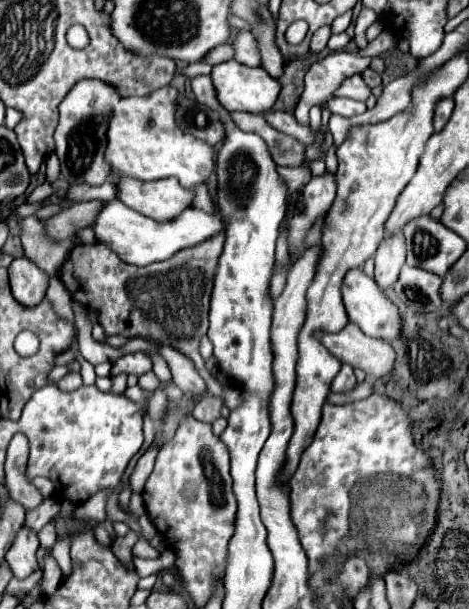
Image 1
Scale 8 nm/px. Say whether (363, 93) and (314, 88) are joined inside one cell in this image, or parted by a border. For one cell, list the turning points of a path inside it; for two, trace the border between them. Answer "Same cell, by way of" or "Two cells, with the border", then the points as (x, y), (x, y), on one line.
Two cells, with the border (334, 96), (335, 91), (339, 89), (341, 83), (343, 83), (343, 81), (347, 79), (347, 77), (352, 77), (355, 73), (361, 74)

